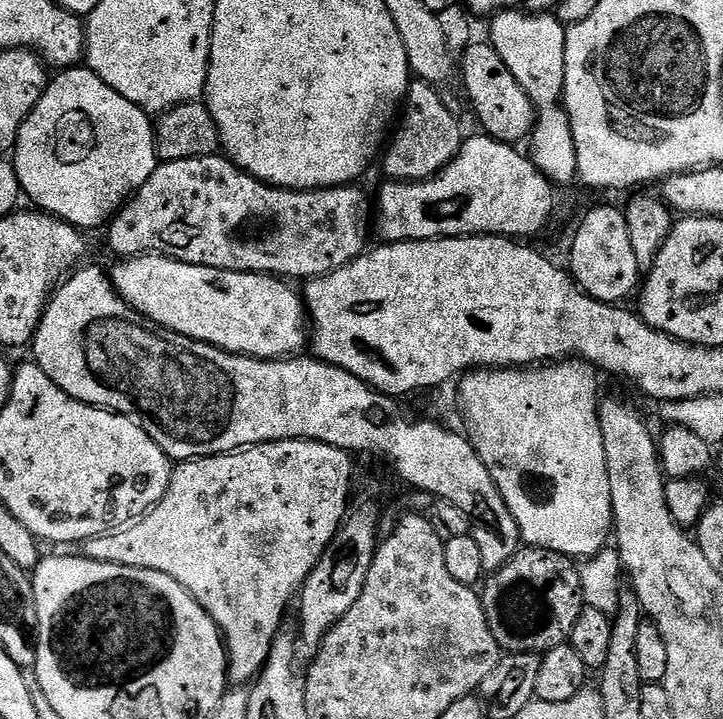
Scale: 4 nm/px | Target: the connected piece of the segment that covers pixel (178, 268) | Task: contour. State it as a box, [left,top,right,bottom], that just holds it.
[110,252,306,360]

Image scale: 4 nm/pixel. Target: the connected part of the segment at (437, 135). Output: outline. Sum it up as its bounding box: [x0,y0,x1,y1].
[382,79,460,180]

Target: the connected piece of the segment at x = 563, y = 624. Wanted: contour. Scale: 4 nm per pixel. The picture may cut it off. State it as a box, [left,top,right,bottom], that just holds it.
[479,547,585,654]

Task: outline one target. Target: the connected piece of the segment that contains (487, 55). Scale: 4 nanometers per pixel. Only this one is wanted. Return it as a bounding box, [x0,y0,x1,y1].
[458,42,536,145]

